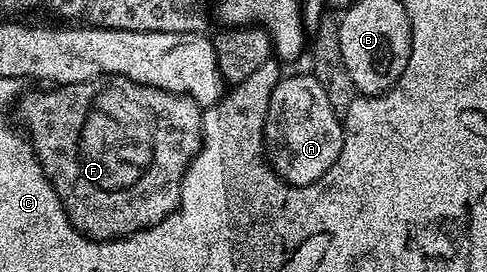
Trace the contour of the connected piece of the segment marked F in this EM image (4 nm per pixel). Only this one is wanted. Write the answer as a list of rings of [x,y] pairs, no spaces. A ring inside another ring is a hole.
[[[100,76],[97,80],[87,80],[77,84],[62,84],[47,89],[49,92],[32,92],[21,95],[20,120],[24,123],[23,131],[30,141],[32,149],[36,151],[38,162],[44,168],[48,181],[54,186],[70,222],[84,236],[92,240],[120,240],[124,236],[134,234],[143,228],[149,228],[152,224],[162,222],[180,204],[180,187],[184,171],[188,168],[196,153],[200,151],[204,139],[204,117],[200,105],[196,104],[188,96],[177,92],[167,92],[161,88],[142,86],[133,80],[127,80],[121,76]]]

